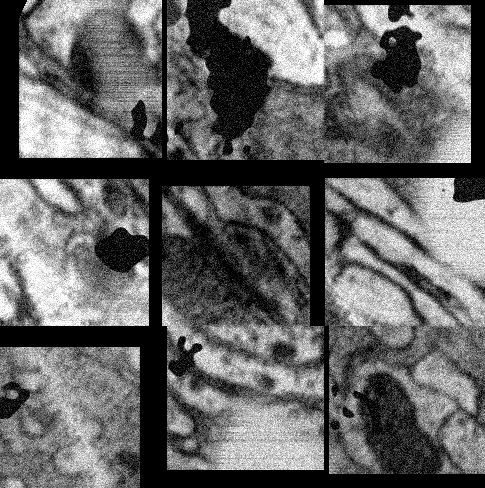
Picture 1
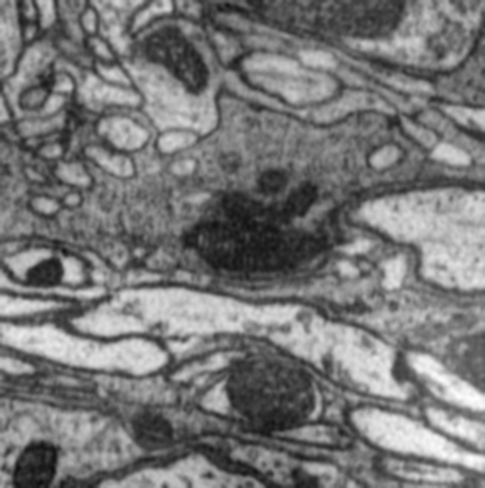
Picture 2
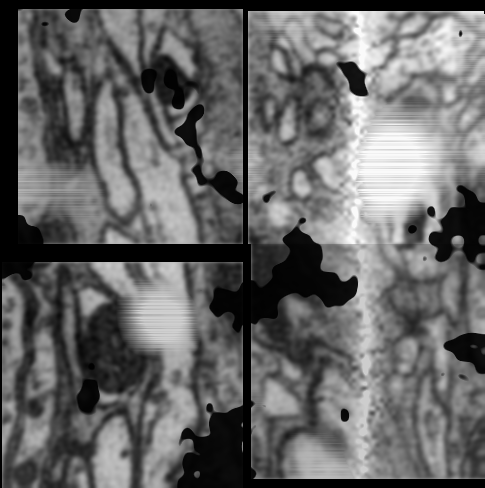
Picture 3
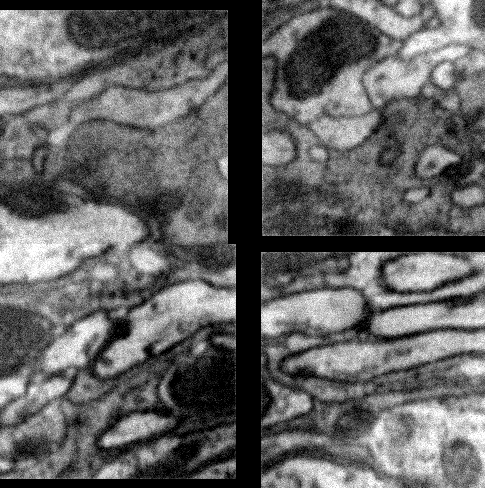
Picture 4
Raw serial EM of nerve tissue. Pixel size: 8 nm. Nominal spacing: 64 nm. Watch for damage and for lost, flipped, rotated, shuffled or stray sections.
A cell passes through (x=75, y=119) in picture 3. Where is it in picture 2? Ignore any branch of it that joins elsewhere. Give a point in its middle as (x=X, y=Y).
(x=14, y=367)

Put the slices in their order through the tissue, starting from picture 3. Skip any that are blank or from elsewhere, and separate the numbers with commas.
3, 2, 4, 1

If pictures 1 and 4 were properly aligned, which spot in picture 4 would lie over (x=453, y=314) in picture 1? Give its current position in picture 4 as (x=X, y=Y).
(x=483, y=288)

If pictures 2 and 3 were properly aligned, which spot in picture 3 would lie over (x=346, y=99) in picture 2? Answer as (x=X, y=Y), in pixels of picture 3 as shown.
(x=418, y=275)

